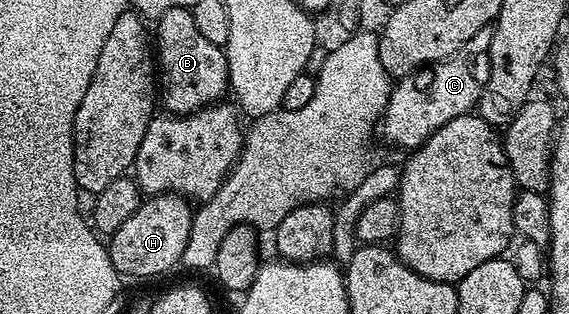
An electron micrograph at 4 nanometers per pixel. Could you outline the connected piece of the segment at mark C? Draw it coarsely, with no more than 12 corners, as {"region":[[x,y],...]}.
{"region":[[493,28],[397,78],[380,133],[421,147],[477,106]]}

